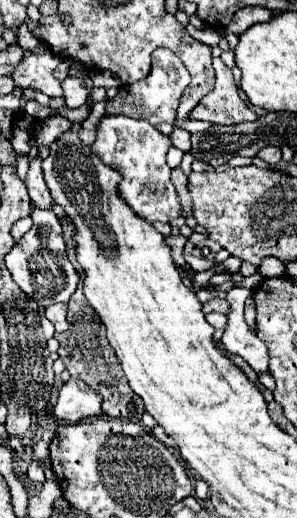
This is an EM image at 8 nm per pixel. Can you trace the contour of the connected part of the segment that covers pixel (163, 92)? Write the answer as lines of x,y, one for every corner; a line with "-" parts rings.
157,48
153,52
151,74
145,80
139,80
135,84
119,86
117,96
107,102
107,114
113,114
113,116
123,114
129,118
145,120
153,126
157,126
161,122
173,124
177,106
179,106
179,98
181,98
181,94
189,82
191,82
191,78
189,78
189,72
183,68
183,62
173,52
169,52
167,48

